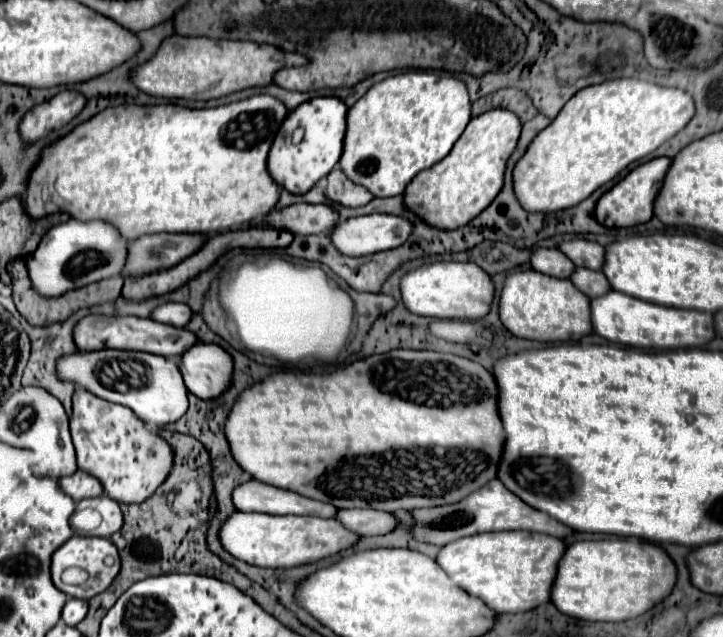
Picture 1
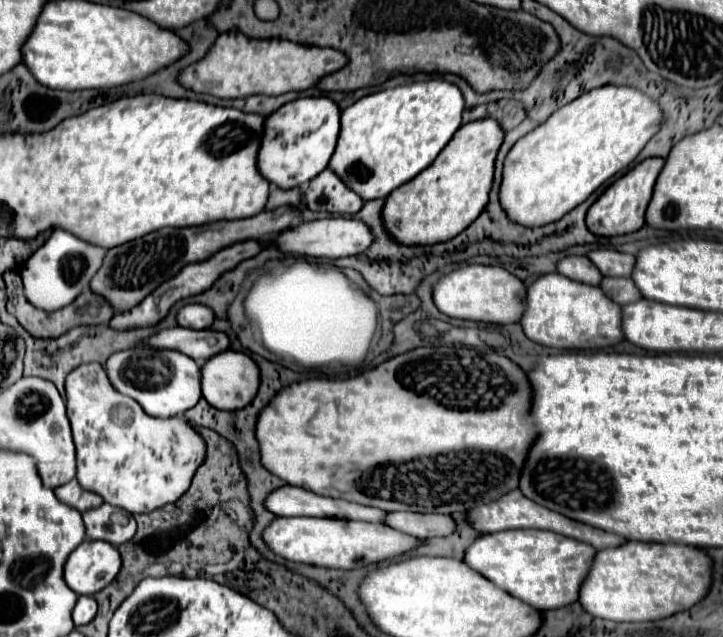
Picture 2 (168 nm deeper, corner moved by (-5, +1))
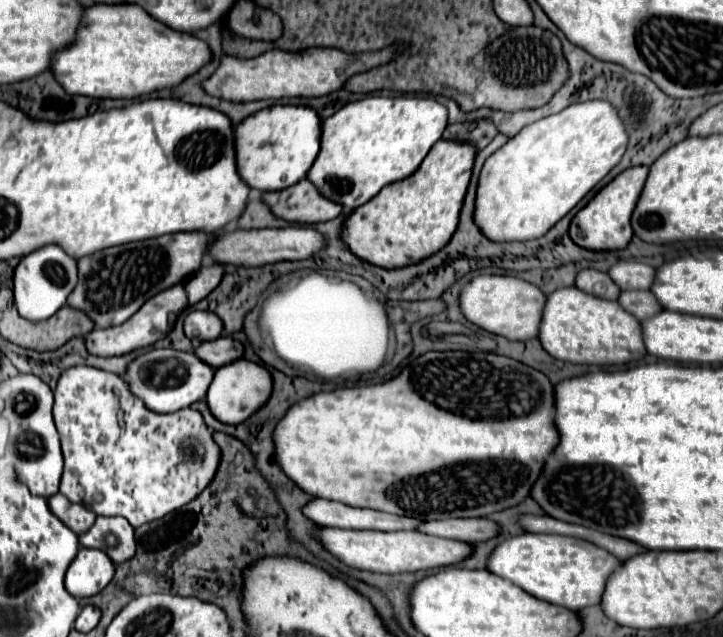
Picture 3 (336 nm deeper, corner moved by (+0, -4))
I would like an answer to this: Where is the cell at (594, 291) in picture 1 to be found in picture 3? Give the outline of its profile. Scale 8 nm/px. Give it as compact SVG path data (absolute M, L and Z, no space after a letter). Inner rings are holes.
M622 291L618 303L628 313L636 315L636 319L640 319L640 321L662 311L662 305L658 303L658 299L654 297L652 291Z

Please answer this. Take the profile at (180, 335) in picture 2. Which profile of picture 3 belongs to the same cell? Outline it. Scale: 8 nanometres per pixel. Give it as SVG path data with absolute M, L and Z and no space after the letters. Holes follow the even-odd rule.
M218 337L214 341L206 341L206 343L200 343L194 353L210 363L210 367L218 369L222 365L228 365L236 359L240 359L244 355L244 345L232 337Z

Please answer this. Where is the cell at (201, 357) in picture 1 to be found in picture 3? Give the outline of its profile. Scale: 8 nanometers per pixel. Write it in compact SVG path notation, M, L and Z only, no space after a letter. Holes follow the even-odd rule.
M238 359L234 363L228 363L220 369L216 369L214 373L214 381L208 389L206 401L210 405L212 415L228 425L238 425L242 421L246 421L250 415L254 415L254 411L258 411L258 407L262 407L262 403L266 403L266 399L270 399L270 391L272 391L272 375L264 365L246 361L246 359Z

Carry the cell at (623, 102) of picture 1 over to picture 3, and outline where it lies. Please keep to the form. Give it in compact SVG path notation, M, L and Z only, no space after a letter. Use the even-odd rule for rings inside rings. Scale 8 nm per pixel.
M586 101L566 107L560 113L544 117L526 125L518 135L508 139L496 153L492 153L478 179L474 223L490 241L530 241L546 235L608 171L622 159L628 135L608 101Z

